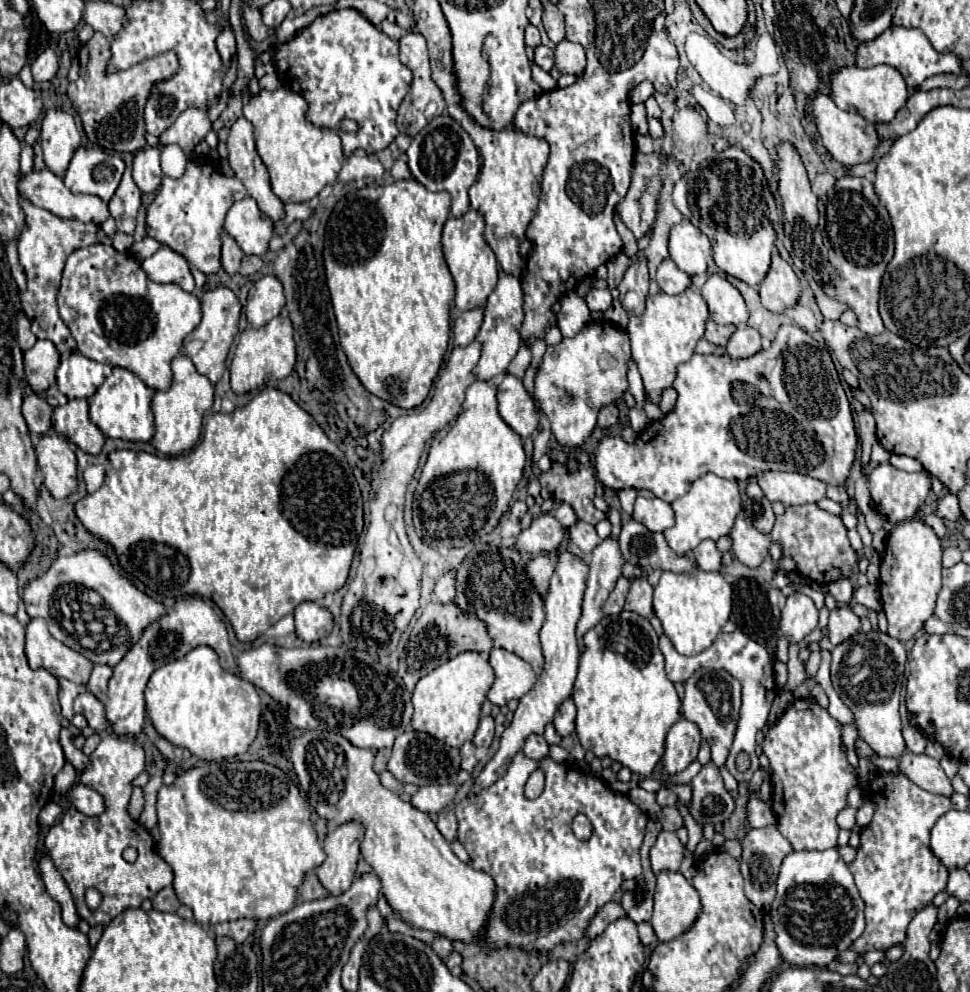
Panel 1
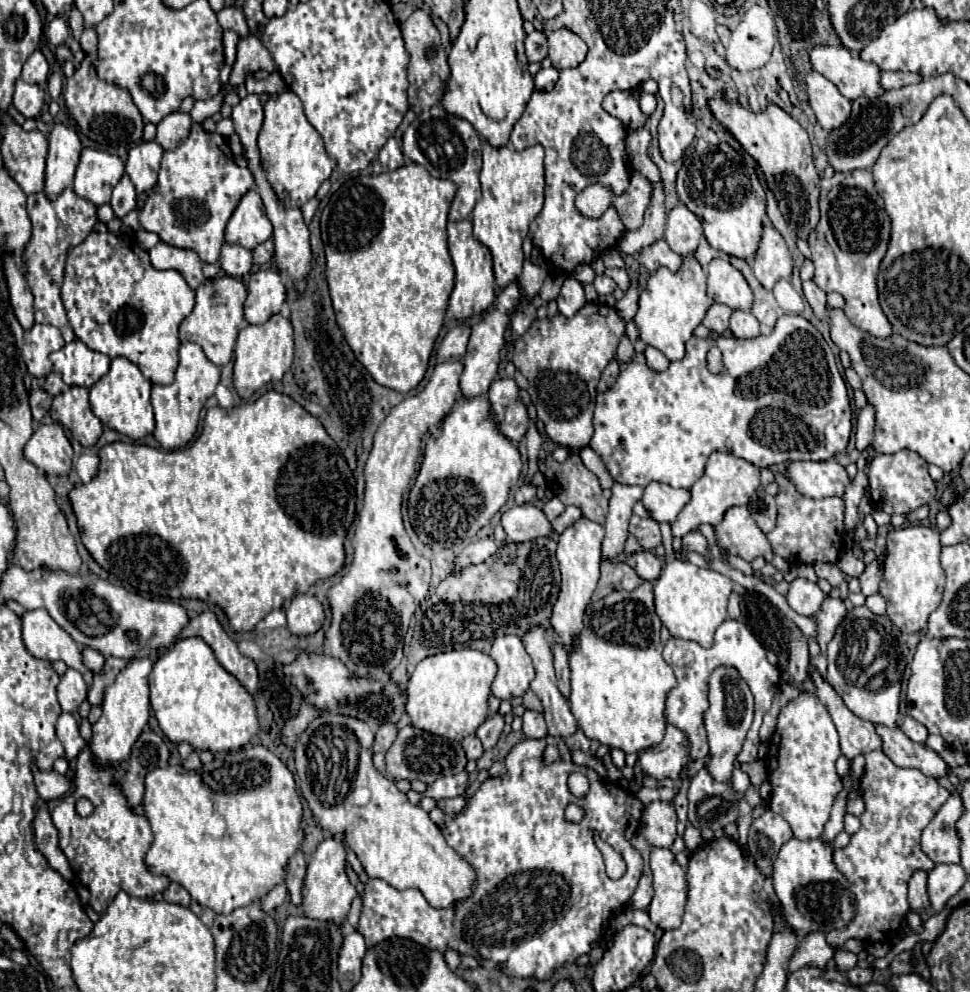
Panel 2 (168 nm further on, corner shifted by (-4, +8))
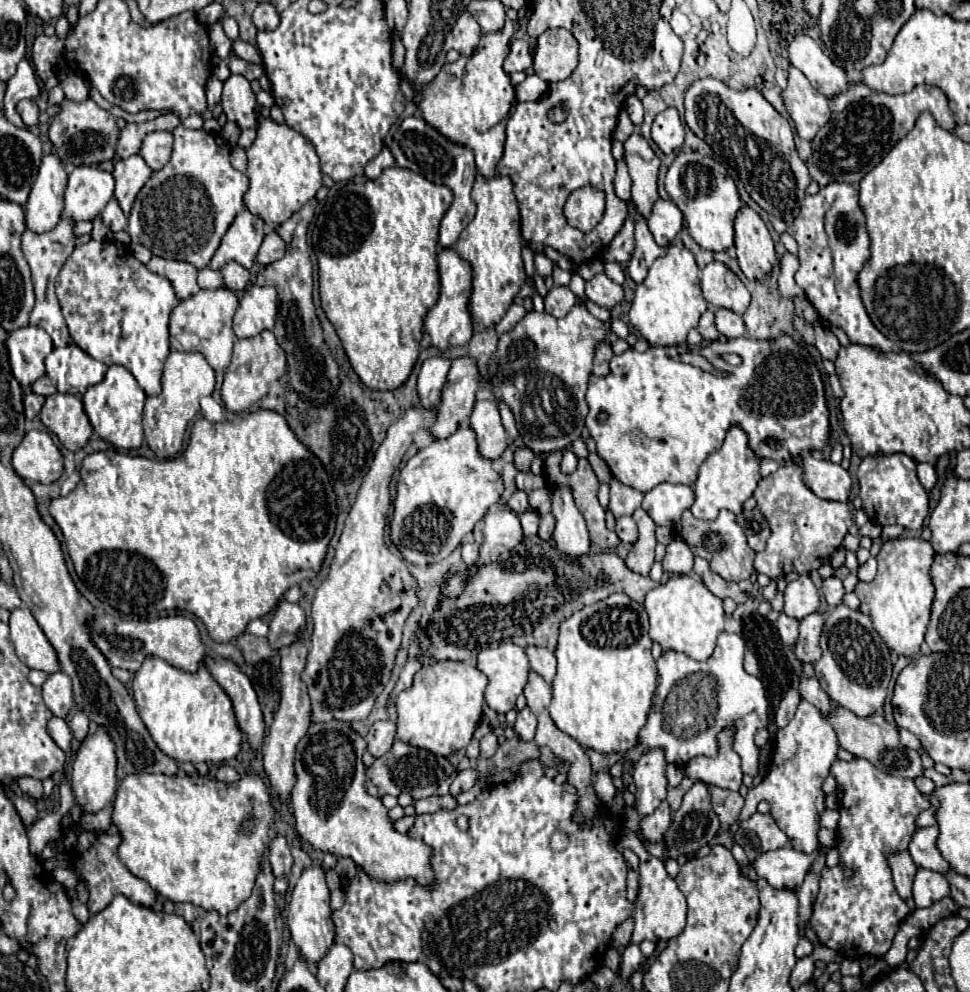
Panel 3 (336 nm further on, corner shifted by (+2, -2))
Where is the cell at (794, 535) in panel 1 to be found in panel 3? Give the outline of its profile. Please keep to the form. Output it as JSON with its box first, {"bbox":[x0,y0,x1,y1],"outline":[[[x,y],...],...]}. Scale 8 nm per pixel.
{"bbox":[753,463,853,579],"outline":[[[789,463],[789,465],[781,465],[775,473],[763,477],[753,493],[755,501],[757,501],[757,509],[765,515],[769,527],[771,527],[771,537],[767,541],[767,547],[763,553],[755,555],[755,571],[757,573],[765,573],[771,579],[787,575],[791,571],[795,573],[811,573],[815,569],[819,569],[823,563],[829,561],[831,553],[835,549],[839,549],[843,545],[843,537],[849,531],[849,525],[853,525],[853,517],[851,511],[847,507],[847,503],[841,501],[827,501],[817,497],[803,481],[803,467],[801,463]]]}

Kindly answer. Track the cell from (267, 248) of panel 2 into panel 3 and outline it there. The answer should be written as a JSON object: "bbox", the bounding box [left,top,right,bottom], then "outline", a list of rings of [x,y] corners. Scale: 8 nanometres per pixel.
{"bbox":[257,231,287,265],"outline":[[[269,231],[263,239],[263,245],[261,245],[259,253],[257,253],[257,261],[261,265],[269,265],[269,263],[281,259],[285,255],[285,249],[287,249],[285,241],[275,231]]]}

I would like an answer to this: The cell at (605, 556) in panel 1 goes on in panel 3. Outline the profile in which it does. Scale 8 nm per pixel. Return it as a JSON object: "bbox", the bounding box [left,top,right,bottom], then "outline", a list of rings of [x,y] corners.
{"bbox":[609,479,643,517],"outline":[[[611,479],[611,501],[609,501],[609,509],[613,511],[615,517],[621,515],[633,515],[633,511],[637,507],[641,507],[643,501],[643,493],[639,489],[633,489],[629,485],[623,485],[617,479]]]}

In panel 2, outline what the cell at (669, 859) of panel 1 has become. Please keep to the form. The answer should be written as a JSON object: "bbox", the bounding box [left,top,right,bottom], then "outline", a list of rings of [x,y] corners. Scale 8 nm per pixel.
{"bbox":[641,801,677,847],"outline":[[[653,801],[647,805],[643,821],[641,821],[641,833],[647,837],[651,847],[671,847],[677,837],[677,815],[671,803]]]}

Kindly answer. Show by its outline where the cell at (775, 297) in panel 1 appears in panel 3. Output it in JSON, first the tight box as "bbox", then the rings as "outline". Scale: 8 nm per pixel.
{"bbox":[733,205,775,279],"outline":[[[743,205],[733,221],[735,253],[747,279],[761,279],[775,263],[773,239],[767,225],[749,205]]]}

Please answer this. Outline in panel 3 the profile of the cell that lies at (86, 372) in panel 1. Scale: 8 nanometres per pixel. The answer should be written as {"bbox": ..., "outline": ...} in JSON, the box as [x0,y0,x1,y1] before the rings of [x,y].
{"bbox":[45,343,107,397],"outline":[[[75,343],[67,347],[55,347],[47,355],[45,365],[47,375],[59,393],[71,393],[79,397],[87,391],[87,387],[99,383],[107,371],[105,363],[95,361]]]}

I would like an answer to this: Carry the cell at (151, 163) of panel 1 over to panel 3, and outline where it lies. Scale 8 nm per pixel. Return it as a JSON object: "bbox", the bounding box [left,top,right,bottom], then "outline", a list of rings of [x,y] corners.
{"bbox":[113,155,151,215],"outline":[[[131,155],[127,159],[121,159],[115,163],[113,177],[115,177],[115,199],[125,215],[129,215],[129,209],[139,193],[139,189],[145,185],[147,177],[151,177],[151,169],[139,155]]]}

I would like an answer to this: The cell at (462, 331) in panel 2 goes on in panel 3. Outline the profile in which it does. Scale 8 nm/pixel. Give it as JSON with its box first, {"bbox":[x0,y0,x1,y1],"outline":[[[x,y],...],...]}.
{"bbox":[417,357,451,409],"outline":[[[431,357],[423,363],[417,377],[419,401],[425,409],[433,409],[441,401],[441,389],[445,385],[451,361],[445,357]]]}

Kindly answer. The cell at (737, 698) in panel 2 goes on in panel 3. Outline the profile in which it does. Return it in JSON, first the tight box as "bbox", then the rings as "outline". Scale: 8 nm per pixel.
{"bbox":[685,731,743,791],"outline":[[[731,731],[719,733],[719,755],[717,757],[695,757],[685,765],[685,775],[691,779],[699,779],[723,789],[739,791],[743,783],[741,759],[731,749]]]}

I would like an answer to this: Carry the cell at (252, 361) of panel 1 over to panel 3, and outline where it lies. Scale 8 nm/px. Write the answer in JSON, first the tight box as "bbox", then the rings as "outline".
{"bbox":[221,331,287,411],"outline":[[[263,331],[249,339],[237,339],[233,349],[233,361],[225,371],[223,387],[221,387],[221,399],[225,403],[227,411],[243,411],[257,403],[261,397],[267,395],[269,385],[277,379],[281,379],[287,371],[283,349],[277,345],[275,335],[271,331]]]}

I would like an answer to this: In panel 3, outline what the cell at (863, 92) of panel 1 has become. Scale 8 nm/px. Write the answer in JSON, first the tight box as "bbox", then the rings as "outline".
{"bbox":[787,35,849,97],"outline":[[[795,35],[787,51],[791,65],[797,67],[825,97],[833,97],[849,87],[845,71],[839,69],[809,35]]]}

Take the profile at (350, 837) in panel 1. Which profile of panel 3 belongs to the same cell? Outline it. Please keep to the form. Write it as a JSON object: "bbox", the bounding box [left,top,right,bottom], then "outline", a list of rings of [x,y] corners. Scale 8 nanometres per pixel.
{"bbox":[287,867,333,967],"outline":[[[309,867],[303,871],[291,893],[291,901],[287,907],[287,925],[291,931],[291,941],[299,951],[299,957],[305,959],[311,967],[315,967],[333,945],[329,917],[331,917],[331,907],[329,907],[329,889],[325,885],[325,873],[321,867]]]}

